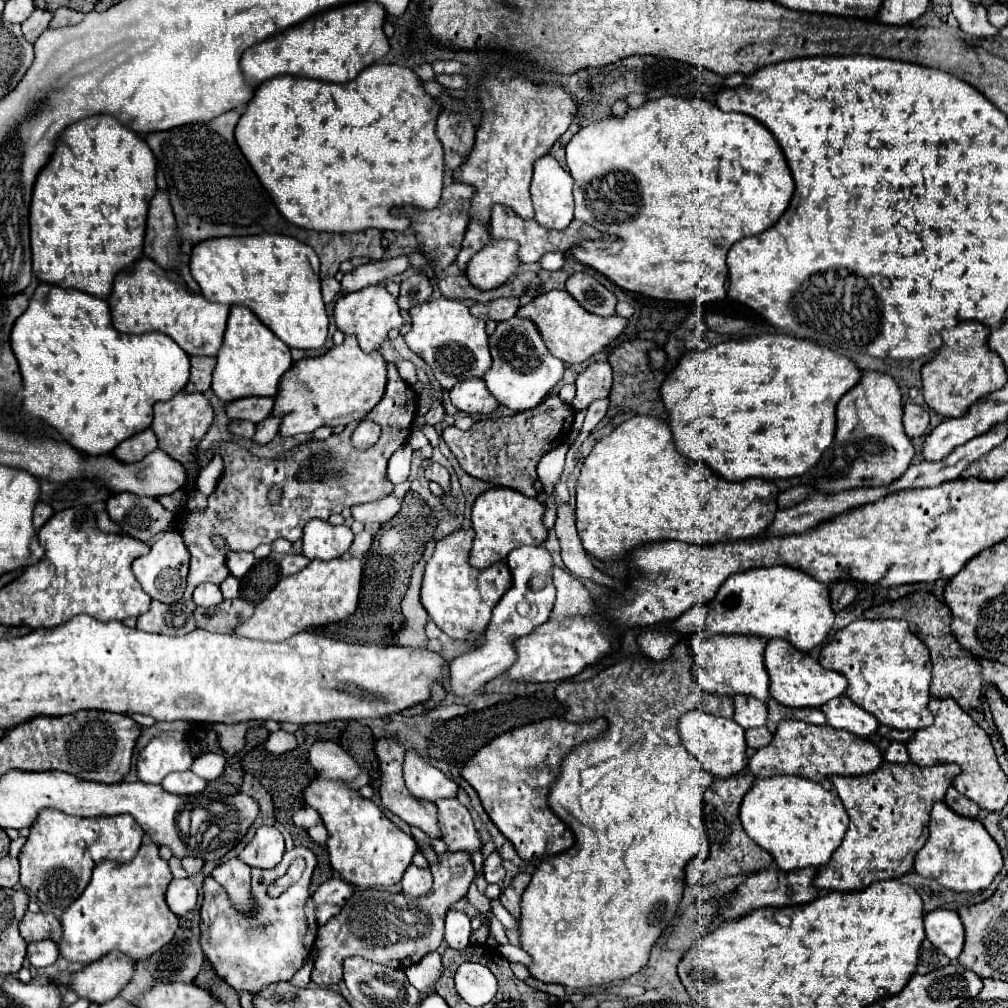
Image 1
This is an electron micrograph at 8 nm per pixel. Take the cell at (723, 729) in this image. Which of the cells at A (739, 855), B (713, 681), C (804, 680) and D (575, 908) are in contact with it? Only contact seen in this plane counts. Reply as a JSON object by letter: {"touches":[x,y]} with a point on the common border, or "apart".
{"A":{"touches":[730,776]},"B":"apart","C":"apart","D":{"touches":[687,747]}}

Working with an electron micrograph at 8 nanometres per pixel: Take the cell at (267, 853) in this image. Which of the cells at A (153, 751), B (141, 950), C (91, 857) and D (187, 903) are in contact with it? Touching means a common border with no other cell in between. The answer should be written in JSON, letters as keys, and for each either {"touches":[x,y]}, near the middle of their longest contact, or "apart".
{"A":"apart","B":"apart","C":"apart","D":"apart"}

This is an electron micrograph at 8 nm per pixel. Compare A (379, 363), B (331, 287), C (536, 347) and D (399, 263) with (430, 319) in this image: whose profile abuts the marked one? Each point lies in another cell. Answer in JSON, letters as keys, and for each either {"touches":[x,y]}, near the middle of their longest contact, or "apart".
{"A":"apart","B":"apart","C":{"touches":[490,355]},"D":"apart"}

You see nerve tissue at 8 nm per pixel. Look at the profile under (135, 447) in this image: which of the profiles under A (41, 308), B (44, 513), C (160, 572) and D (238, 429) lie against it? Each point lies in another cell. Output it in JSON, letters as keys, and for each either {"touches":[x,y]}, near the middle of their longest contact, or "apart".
{"A":{"touches":[129,436]},"B":"apart","C":"apart","D":"apart"}

